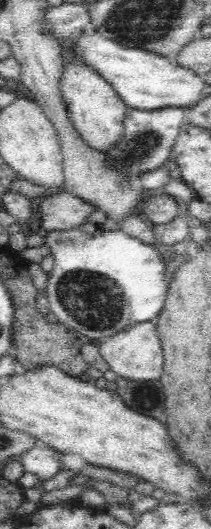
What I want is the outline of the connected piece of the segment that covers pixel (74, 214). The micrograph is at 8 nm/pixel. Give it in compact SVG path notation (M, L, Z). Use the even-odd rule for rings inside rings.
M65 191L38 201L36 211L40 216L40 229L42 234L45 234L84 225L90 213L96 211L96 208L94 204L88 204L86 200Z

